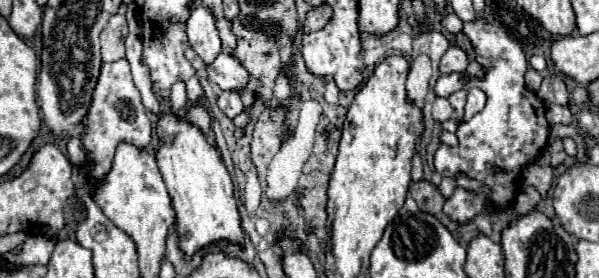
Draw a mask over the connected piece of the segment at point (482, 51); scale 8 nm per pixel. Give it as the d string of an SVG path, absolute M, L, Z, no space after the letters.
M478 19L474 23L464 23L464 33L470 37L476 61L480 65L488 65L484 79L472 79L468 87L462 91L452 93L448 99L454 107L452 119L462 121L462 107L466 105L466 95L470 87L478 87L486 93L488 101L486 107L476 113L468 123L460 123L456 135L460 139L458 147L440 145L440 149L434 155L434 167L444 177L452 177L456 173L464 173L468 177L474 177L478 181L484 181L492 187L490 197L474 195L466 189L456 189L450 199L446 199L444 211L450 215L452 221L464 223L470 221L474 215L486 211L486 201L492 201L494 205L512 205L518 193L518 181L520 171L526 163L532 163L542 147L546 147L548 141L548 121L546 121L546 107L536 97L534 91L530 91L524 85L524 73L528 69L528 61L516 41L512 41L500 27L488 23L486 19Z

